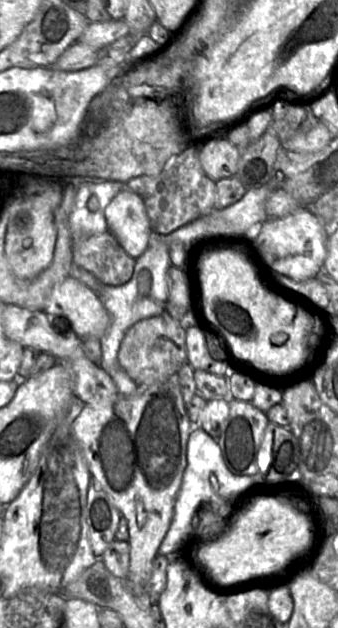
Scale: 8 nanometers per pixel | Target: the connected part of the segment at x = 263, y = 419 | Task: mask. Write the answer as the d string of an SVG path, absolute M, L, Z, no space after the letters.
M233 399L229 402L229 415L217 439L227 468L237 475L254 476L260 472L258 455L264 431L269 424L265 412L251 402Z

